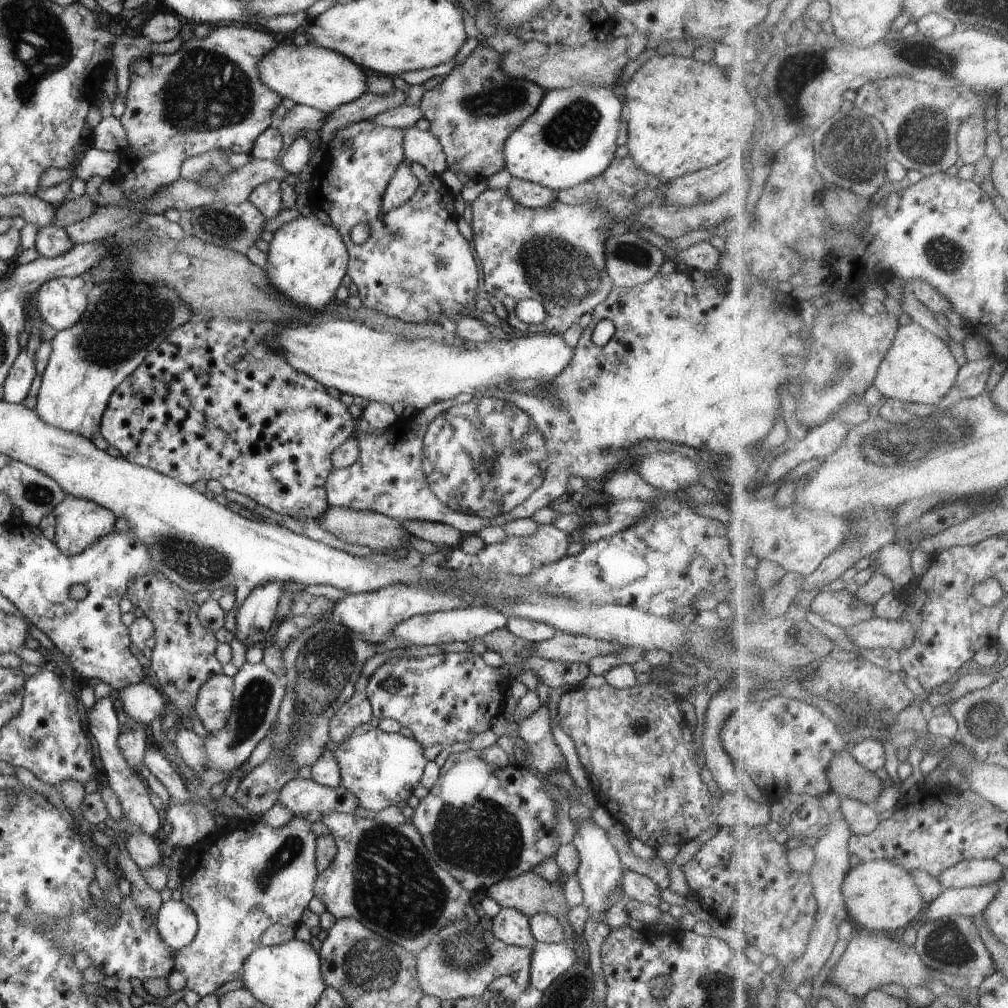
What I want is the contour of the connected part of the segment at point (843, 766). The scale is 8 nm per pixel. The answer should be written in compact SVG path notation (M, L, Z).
M851 750L838 754L828 768L828 776L834 791L843 798L850 797L871 805L884 792L884 782L876 772L866 768Z

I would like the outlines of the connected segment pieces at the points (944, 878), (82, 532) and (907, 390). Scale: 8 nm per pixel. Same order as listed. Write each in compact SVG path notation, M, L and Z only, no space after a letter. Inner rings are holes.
M974 859L965 860L937 877L944 888L963 889L1004 883L1004 870L1006 866L998 859Z
M65 495L54 508L53 514L56 516L54 544L60 553L70 557L78 556L80 552L84 552L86 548L96 544L100 538L114 532L114 524L117 520L111 510L92 502L92 500L84 500L84 498L76 498L72 495Z
M910 322L900 327L895 344L883 362L874 386L888 399L934 406L955 387L962 367L943 338L930 332L923 324Z

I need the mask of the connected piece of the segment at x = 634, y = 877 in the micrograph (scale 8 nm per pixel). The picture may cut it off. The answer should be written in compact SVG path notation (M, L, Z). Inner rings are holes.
M625 868L622 874L621 888L626 896L632 900L638 900L638 902L658 907L663 901L660 895L662 889L651 876L641 875Z

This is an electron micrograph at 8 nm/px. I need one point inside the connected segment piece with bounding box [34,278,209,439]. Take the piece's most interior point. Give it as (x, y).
(123, 322)

